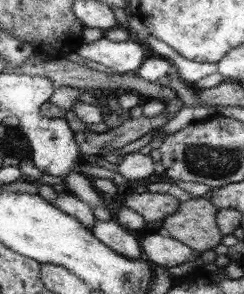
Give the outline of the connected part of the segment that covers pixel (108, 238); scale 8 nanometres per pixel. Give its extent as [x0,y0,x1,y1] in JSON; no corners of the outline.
[91,218,144,260]

